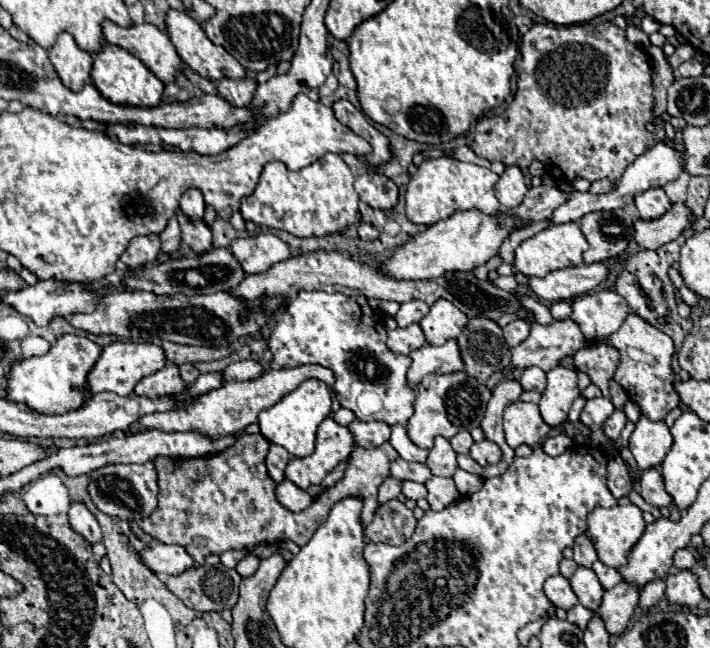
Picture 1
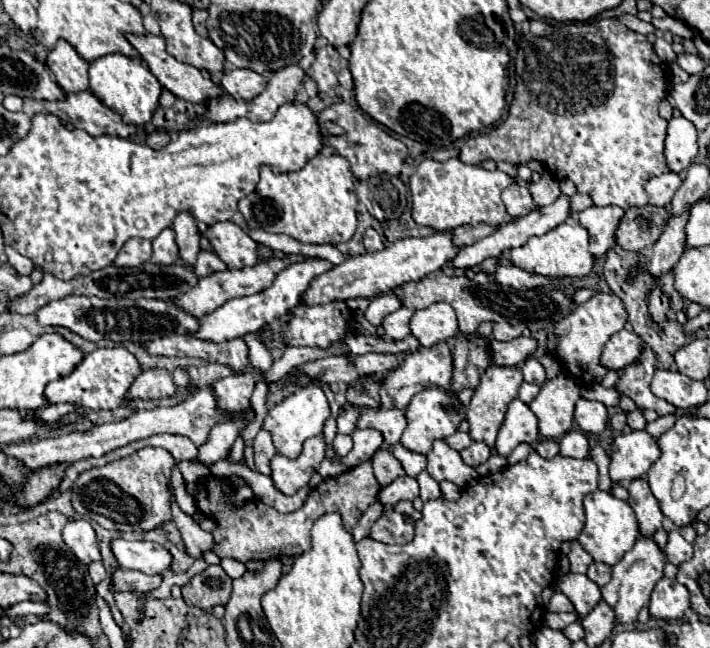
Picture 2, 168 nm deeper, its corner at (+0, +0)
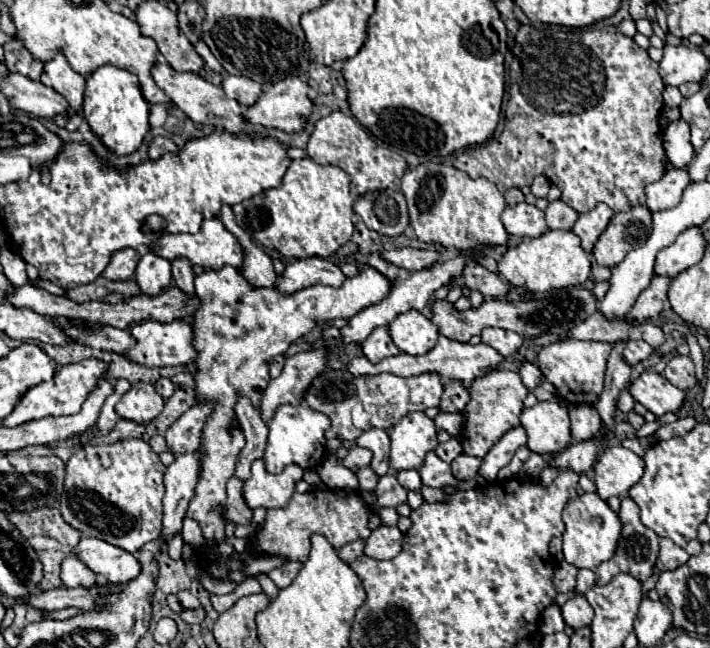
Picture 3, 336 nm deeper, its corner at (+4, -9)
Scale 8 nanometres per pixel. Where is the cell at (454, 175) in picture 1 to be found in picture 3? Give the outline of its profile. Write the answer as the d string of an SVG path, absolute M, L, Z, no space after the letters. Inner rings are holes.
M422 163L416 169L406 171L402 177L402 193L408 201L410 225L414 227L416 237L424 243L436 243L460 251L472 249L480 243L508 243L508 233L500 221L506 201L496 185L486 177L470 179L456 167L446 167L442 163Z

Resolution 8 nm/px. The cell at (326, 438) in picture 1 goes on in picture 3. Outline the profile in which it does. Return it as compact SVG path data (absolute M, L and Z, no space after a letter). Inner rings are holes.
M258 459L252 463L252 477L244 481L244 499L252 509L284 507L302 475L304 469L300 465L288 465L280 475L272 475L266 471L264 461Z

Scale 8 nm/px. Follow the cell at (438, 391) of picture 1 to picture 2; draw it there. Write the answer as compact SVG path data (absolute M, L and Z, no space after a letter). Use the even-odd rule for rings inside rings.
M424 388L422 392L418 392L408 408L406 408L406 430L402 434L402 446L418 452L418 454L428 454L432 450L432 442L436 438L448 438L458 430L460 420L464 420L464 406L452 398L450 394L446 394L440 388Z

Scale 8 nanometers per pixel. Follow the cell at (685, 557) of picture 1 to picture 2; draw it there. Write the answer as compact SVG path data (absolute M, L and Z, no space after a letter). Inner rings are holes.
M672 530L672 532L668 532L668 544L664 548L664 556L668 562L678 566L692 558L692 546L682 538L682 534L678 530Z

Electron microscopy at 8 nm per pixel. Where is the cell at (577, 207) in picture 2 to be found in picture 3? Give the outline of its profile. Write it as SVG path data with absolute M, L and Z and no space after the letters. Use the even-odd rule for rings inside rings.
M552 201L544 213L550 229L572 229L578 219L578 213L564 201Z

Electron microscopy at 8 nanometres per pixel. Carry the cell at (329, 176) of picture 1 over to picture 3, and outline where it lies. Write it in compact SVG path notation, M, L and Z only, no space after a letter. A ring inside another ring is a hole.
M306 157L290 163L280 187L266 189L248 201L232 205L232 211L238 227L262 247L272 247L286 259L328 259L352 237L352 205L348 173L334 165L318 165Z

